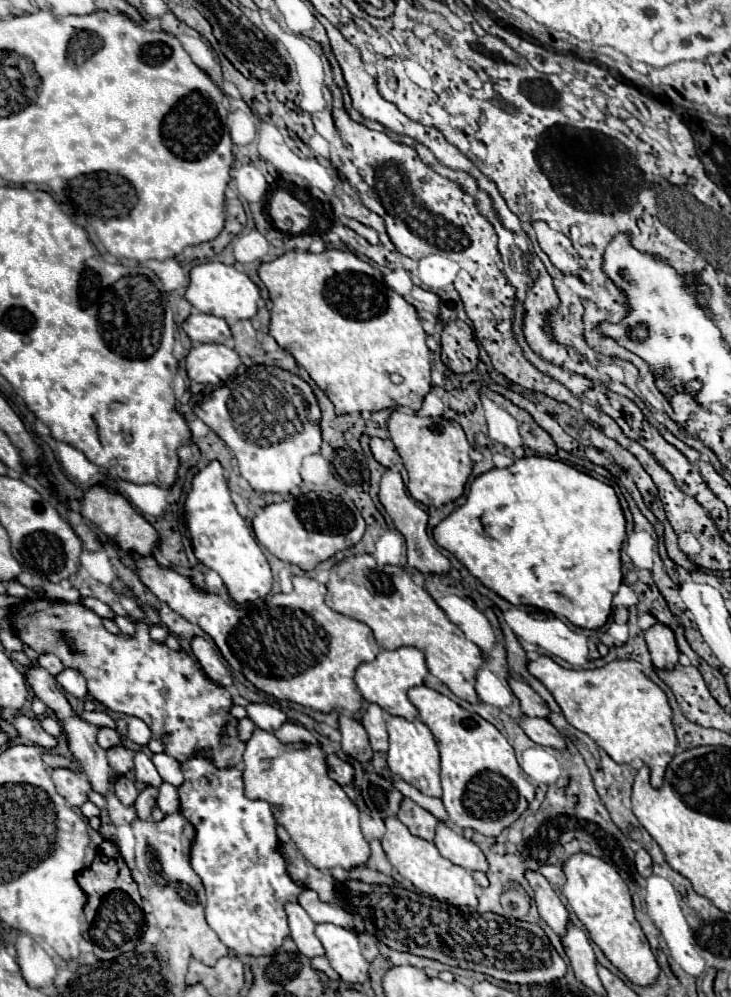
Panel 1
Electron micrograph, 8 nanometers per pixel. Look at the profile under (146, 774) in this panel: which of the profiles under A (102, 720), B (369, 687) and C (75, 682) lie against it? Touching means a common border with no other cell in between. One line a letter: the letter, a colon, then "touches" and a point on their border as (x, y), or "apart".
A: apart
B: apart
C: apart

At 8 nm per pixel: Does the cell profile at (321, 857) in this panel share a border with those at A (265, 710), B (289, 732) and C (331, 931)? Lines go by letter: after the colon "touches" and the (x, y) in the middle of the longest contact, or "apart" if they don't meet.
A: touches (264, 729)
B: touches (294, 743)
C: apart

